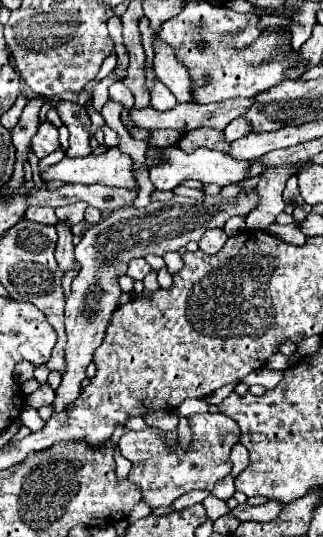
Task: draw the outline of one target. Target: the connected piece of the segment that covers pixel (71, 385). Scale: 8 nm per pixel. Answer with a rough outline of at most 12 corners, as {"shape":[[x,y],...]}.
{"shape":[[255,189],[123,207],[85,231],[65,303],[67,371],[81,391],[135,257],[179,251],[257,207]]}

